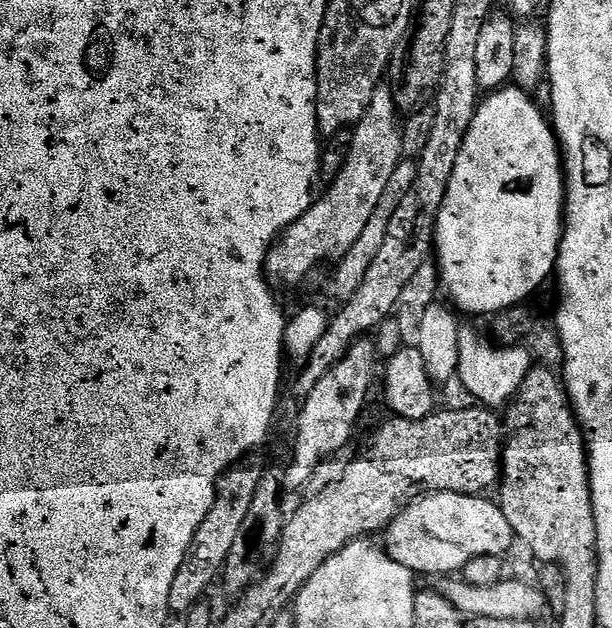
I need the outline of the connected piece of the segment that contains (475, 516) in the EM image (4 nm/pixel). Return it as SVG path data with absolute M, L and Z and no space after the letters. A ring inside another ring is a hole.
M425 491L407 501L397 511L383 529L383 547L389 556L394 557L400 564L412 569L413 573L440 572L439 574L454 574L467 567L475 556L495 555L503 557L512 548L514 533L506 514L495 499L484 500L483 495L466 492L437 492Z

